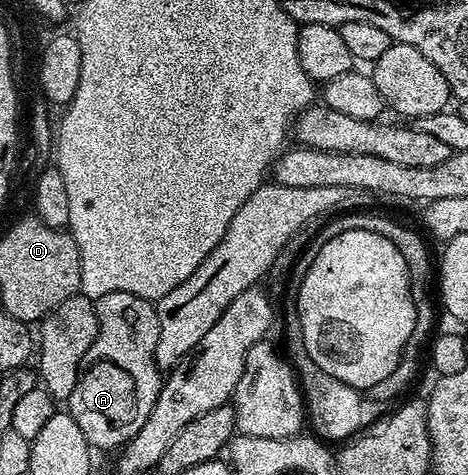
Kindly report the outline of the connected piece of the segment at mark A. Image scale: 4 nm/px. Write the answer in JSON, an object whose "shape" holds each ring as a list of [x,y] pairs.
{"shape":[[[109,292],[97,297],[98,333],[89,350],[98,361],[79,375],[68,401],[70,417],[95,449],[121,449],[144,426],[156,406],[164,379],[154,355],[160,334],[158,310],[135,294]]]}

